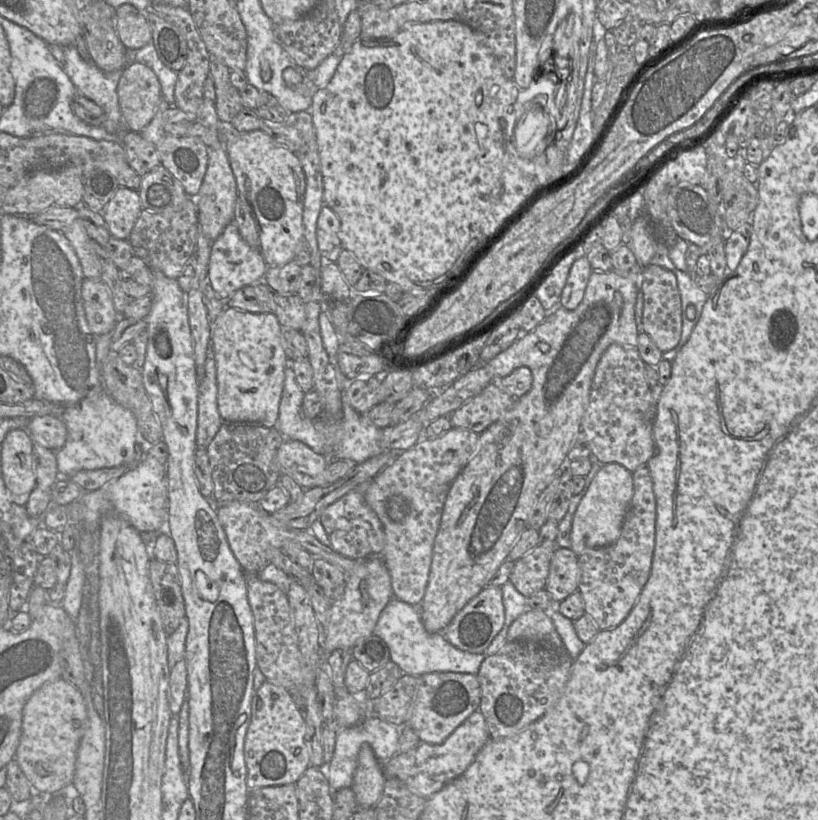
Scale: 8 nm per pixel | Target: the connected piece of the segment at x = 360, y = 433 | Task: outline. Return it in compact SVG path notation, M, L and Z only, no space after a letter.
M323 310L319 315L319 326L323 346L328 354L329 361L336 372L336 379L341 391L342 415L336 421L326 421L325 419L310 420L303 415L302 402L305 393L296 381L296 376L290 364L285 369L285 380L279 407L277 428L286 440L297 440L314 452L326 455L333 459L350 460L356 464L384 453L383 436L381 429L377 428L366 418L366 414L359 414L348 403L346 390L349 380L341 371L338 364L338 348L340 336L336 332L327 310Z

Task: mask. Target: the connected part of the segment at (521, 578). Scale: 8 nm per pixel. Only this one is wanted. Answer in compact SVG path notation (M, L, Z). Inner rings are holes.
M556 541L541 542L534 550L520 558L514 563L514 568L510 576L510 581L515 588L526 598L538 591L545 590L550 571L550 564L557 548Z

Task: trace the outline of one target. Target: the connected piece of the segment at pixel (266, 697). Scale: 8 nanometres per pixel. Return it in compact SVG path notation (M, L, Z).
M265 681L253 695L251 721L244 743L247 787L296 784L310 766L307 725L290 693L281 686Z

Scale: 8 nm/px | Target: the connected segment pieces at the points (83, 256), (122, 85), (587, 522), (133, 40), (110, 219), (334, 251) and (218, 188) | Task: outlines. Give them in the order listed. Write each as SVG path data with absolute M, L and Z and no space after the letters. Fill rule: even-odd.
M50 207L28 217L34 223L62 233L73 247L85 278L101 279L101 264L77 208Z
M144 63L125 66L117 85L118 102L124 126L141 131L153 119L162 99L154 71Z
M618 463L600 466L573 518L570 548L578 557L586 550L606 547L618 540L633 493L634 483L630 471Z
M144 13L116 16L115 30L127 49L140 49L152 41L151 27Z
M119 187L110 199L102 214L110 234L127 240L142 211L141 199L137 190Z
M324 204L317 220L317 243L324 261L335 263L343 248L340 240L340 219L333 209Z
M225 148L209 150L210 158L206 174L194 201L198 211L199 230L210 241L214 241L234 219L237 184Z

